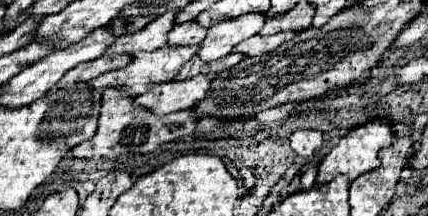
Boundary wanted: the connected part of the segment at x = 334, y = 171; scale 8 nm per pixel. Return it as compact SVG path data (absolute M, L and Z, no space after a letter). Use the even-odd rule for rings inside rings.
M368 121L366 125L354 127L354 129L352 129L346 137L342 137L340 143L324 157L324 161L322 161L320 167L318 167L316 183L318 183L318 185L328 183L328 181L332 181L336 175L346 175L350 181L354 181L358 175L368 173L368 171L380 167L378 151L380 151L382 147L388 147L392 141L394 141L394 133L392 133L392 129L390 129L388 123Z

